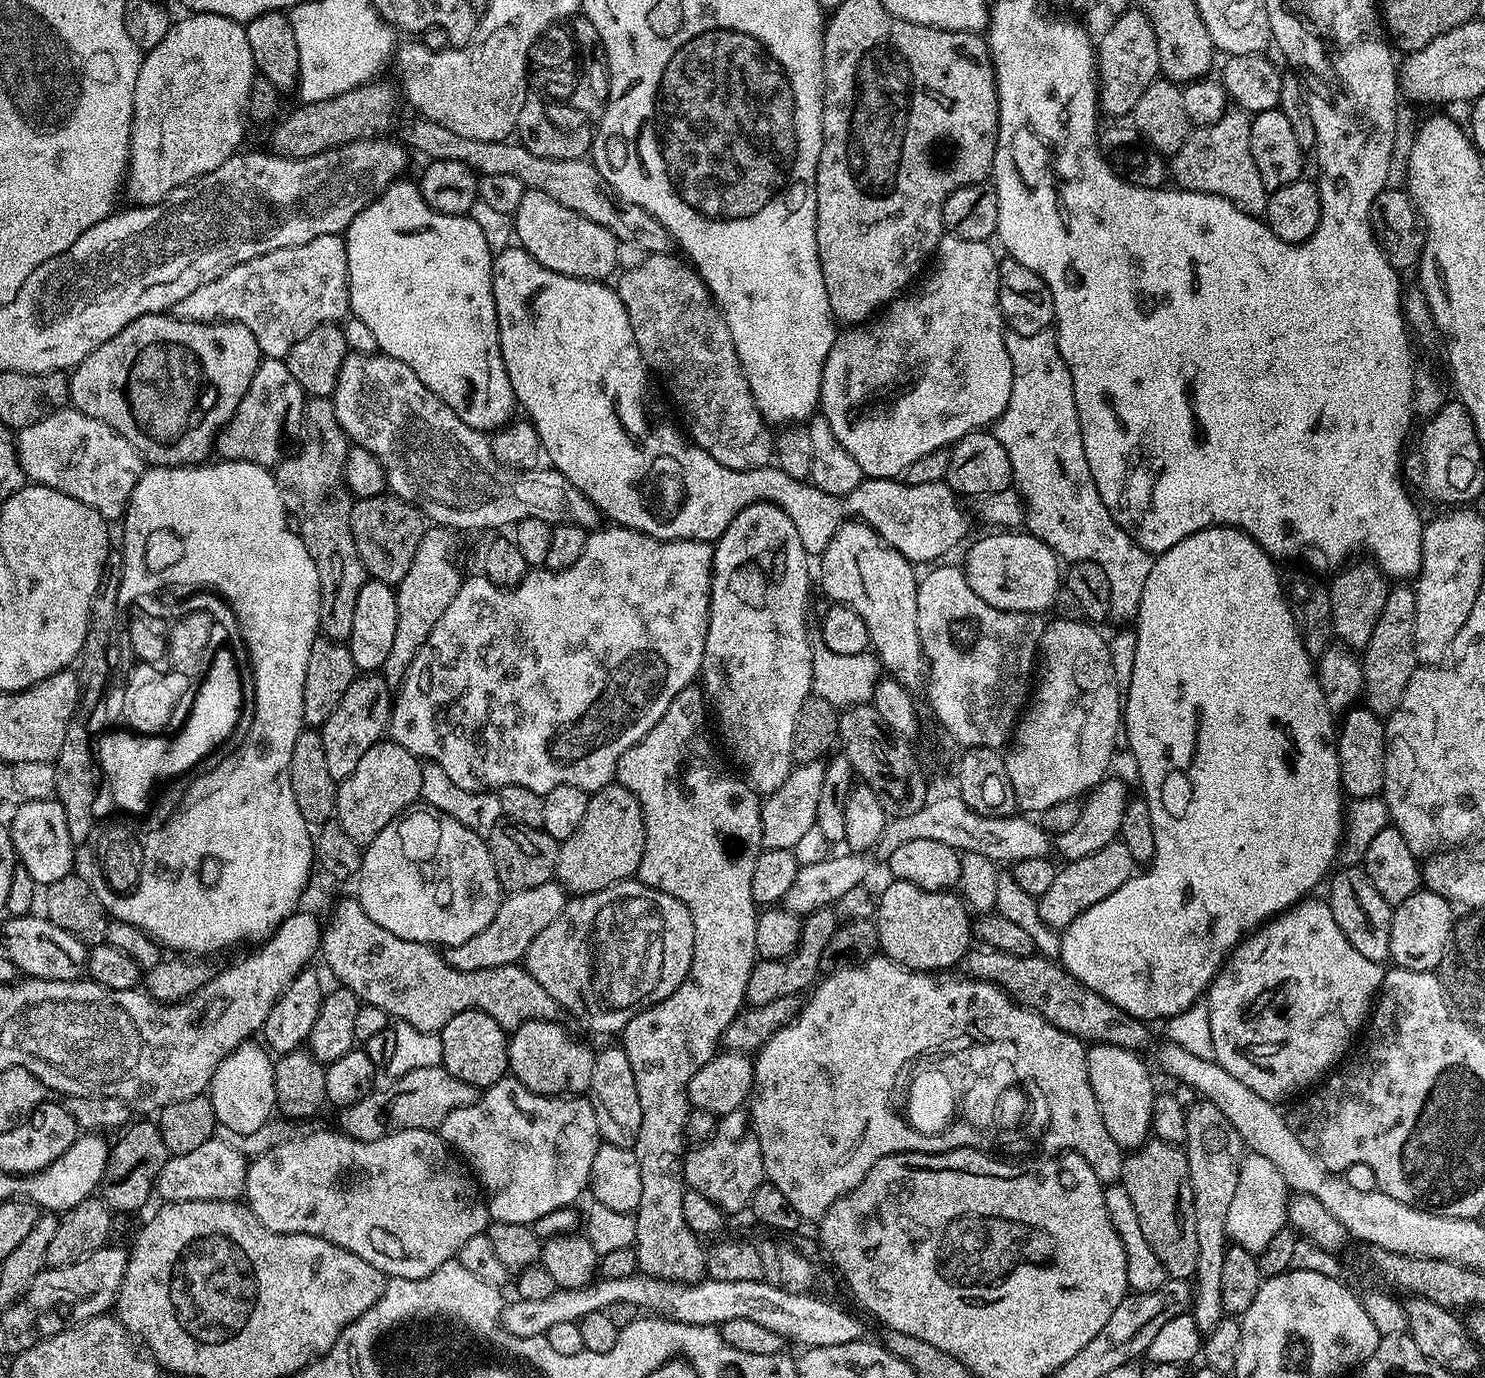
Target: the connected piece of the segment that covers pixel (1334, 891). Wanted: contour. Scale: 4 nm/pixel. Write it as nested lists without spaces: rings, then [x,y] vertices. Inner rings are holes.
[[[1344,866],[1340,870],[1341,872],[1336,870],[1331,873],[1330,883],[1327,885],[1329,888],[1326,903],[1330,906],[1330,914],[1334,914],[1334,922],[1338,922],[1342,934],[1346,934],[1346,938],[1350,938],[1350,946],[1354,946],[1354,950],[1358,950],[1358,954],[1362,954],[1362,958],[1370,958],[1375,964],[1383,965],[1390,957],[1390,926],[1392,925],[1393,905],[1388,904],[1386,898],[1382,898],[1382,894],[1378,894],[1378,890],[1374,890],[1374,882],[1370,882],[1363,867]]]

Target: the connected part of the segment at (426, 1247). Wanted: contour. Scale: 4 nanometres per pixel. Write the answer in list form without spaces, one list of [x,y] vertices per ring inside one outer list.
[[[426,1128],[391,1132],[377,1140],[355,1140],[345,1136],[339,1130],[312,1132],[309,1136],[297,1134],[292,1141],[274,1146],[273,1149],[255,1157],[249,1163],[243,1195],[246,1197],[248,1209],[255,1214],[262,1226],[275,1232],[285,1232],[286,1234],[297,1232],[298,1234],[310,1234],[318,1238],[326,1238],[326,1242],[334,1242],[338,1246],[358,1254],[358,1258],[366,1258],[366,1262],[370,1262],[370,1266],[383,1272],[385,1277],[397,1280],[421,1280],[434,1274],[434,1270],[438,1270],[438,1266],[442,1266],[448,1260],[453,1259],[459,1253],[460,1248],[466,1246],[469,1238],[481,1235],[490,1223],[486,1197],[479,1183],[469,1175],[465,1165],[457,1159],[452,1149],[440,1139],[439,1135]]]

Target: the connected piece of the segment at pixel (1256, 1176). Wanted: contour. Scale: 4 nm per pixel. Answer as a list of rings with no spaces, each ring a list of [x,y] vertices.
[[[1255,1154],[1245,1155],[1240,1161],[1238,1174],[1238,1190],[1234,1190],[1234,1199],[1230,1202],[1230,1211],[1226,1213],[1226,1234],[1229,1241],[1237,1248],[1245,1248],[1259,1254],[1270,1243],[1270,1238],[1278,1234],[1288,1224],[1288,1202],[1290,1189],[1288,1183],[1278,1174],[1278,1166],[1273,1166],[1269,1160]]]

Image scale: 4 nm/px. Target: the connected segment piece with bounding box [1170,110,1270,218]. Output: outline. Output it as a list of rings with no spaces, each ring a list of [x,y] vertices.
[[[1243,110],[1225,112],[1216,124],[1196,128],[1188,140],[1170,160],[1170,176],[1185,192],[1205,192],[1224,196],[1246,214],[1260,218],[1268,205],[1270,190],[1262,186],[1258,166],[1254,166],[1254,154],[1250,154],[1249,113]]]

